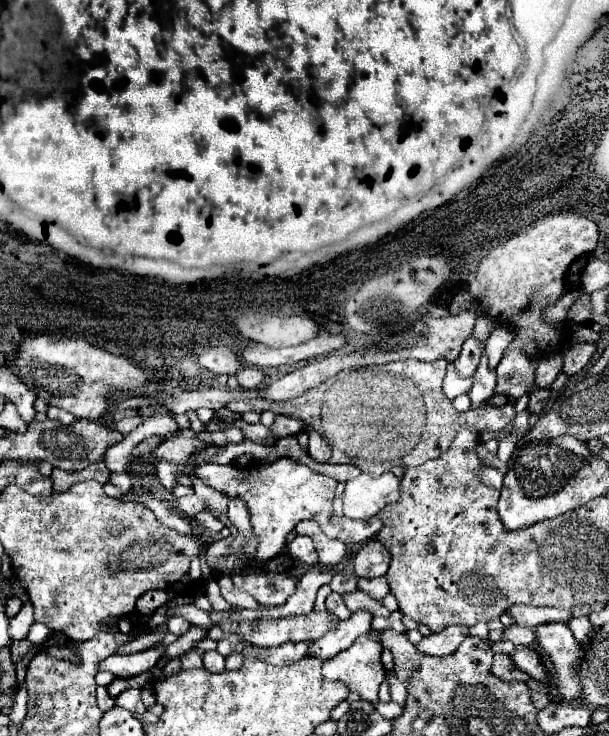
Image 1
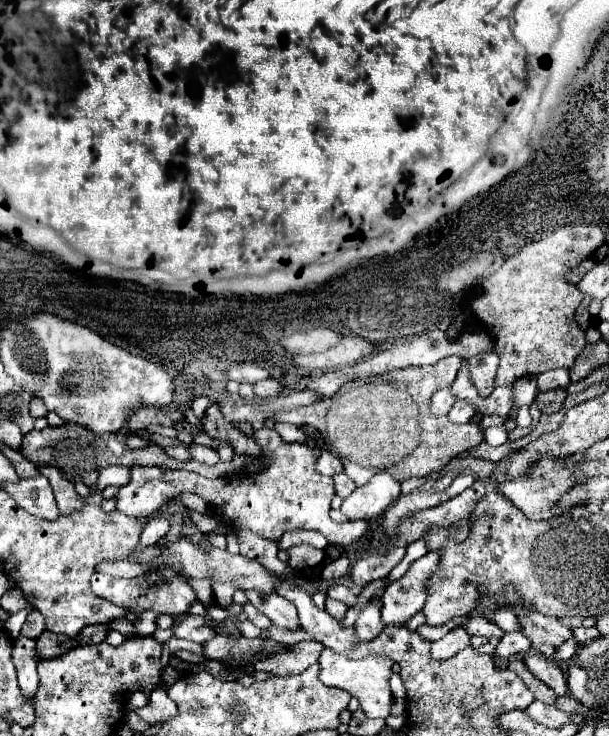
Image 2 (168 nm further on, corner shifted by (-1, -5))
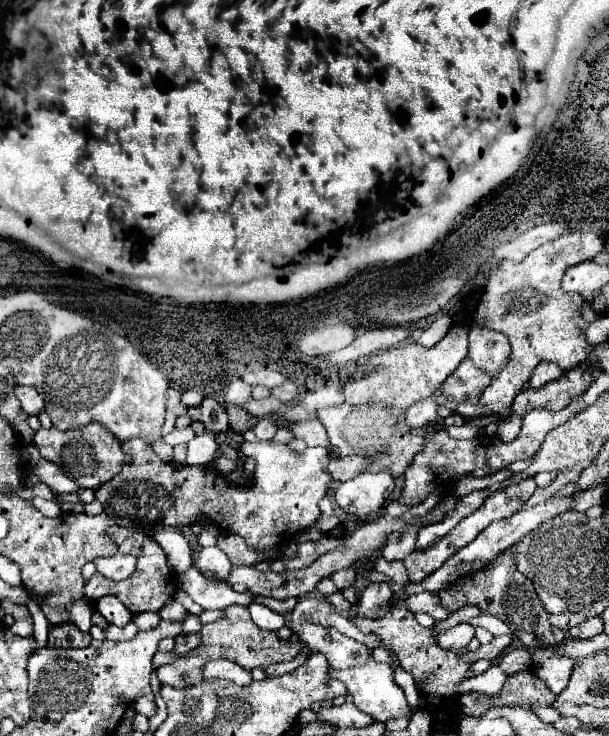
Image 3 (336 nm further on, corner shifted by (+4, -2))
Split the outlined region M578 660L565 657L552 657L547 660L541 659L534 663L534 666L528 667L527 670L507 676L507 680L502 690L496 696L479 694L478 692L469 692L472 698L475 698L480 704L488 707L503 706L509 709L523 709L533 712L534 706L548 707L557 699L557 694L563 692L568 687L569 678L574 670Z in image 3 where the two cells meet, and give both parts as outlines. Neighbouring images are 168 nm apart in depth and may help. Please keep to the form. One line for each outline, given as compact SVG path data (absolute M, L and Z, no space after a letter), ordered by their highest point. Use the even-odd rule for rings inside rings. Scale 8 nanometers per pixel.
M565 657L541 659L534 663L537 677L544 680L546 686L554 695L560 694L568 687L569 678L578 660Z
M534 666L507 676L504 687L496 696L475 691L469 693L480 704L488 707L506 706L509 709L523 709L528 712L533 712L535 705L548 707L557 699L557 695L548 689L544 680L537 677Z

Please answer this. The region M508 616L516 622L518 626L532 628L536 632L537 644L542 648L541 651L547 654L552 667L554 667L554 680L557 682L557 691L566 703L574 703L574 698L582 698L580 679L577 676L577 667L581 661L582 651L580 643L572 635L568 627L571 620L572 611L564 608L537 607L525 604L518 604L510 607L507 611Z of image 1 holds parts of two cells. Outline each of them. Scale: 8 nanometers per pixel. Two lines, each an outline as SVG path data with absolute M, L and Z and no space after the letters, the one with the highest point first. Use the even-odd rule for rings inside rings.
M525 604L514 605L508 609L507 613L518 626L532 629L547 622L568 623L573 615L570 609L537 607Z
M547 622L535 627L537 644L547 654L554 667L557 691L566 703L574 703L574 698L582 698L577 667L581 661L580 643L572 635L565 622Z

